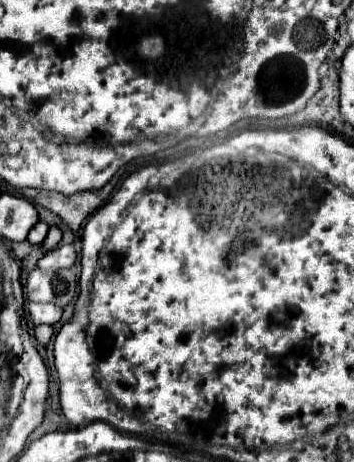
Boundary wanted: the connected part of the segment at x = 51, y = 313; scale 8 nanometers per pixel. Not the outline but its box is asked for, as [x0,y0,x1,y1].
[27,303,63,327]

